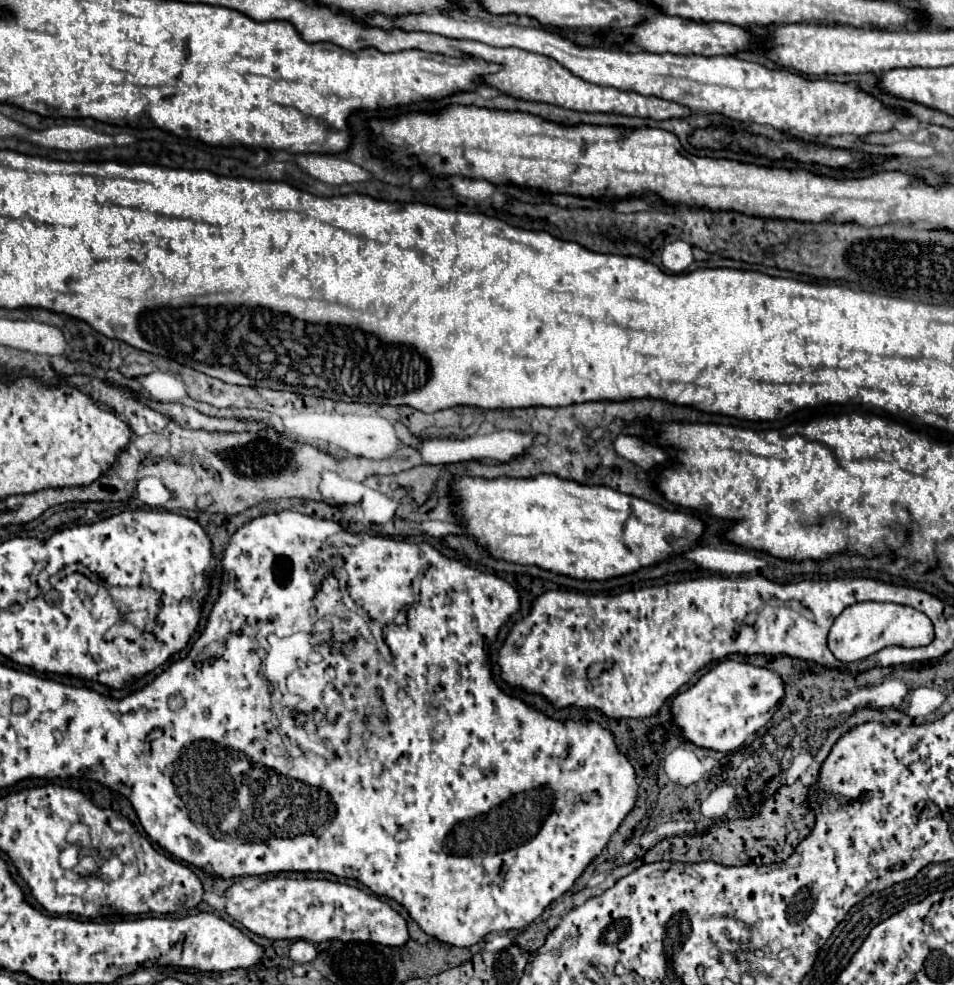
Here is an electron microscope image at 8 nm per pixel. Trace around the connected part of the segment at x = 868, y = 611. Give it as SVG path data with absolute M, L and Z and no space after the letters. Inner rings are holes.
M859 602L843 610L843 614L835 620L829 632L829 650L835 658L843 662L863 660L885 646L925 646L933 640L933 624L931 620L909 606L899 604L879 604L879 602Z

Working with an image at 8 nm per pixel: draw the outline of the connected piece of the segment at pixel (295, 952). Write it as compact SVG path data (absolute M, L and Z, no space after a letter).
M297 940L293 942L291 950L289 950L289 956L291 960L295 962L311 962L317 958L317 950L313 946L313 942L307 942L307 940Z

